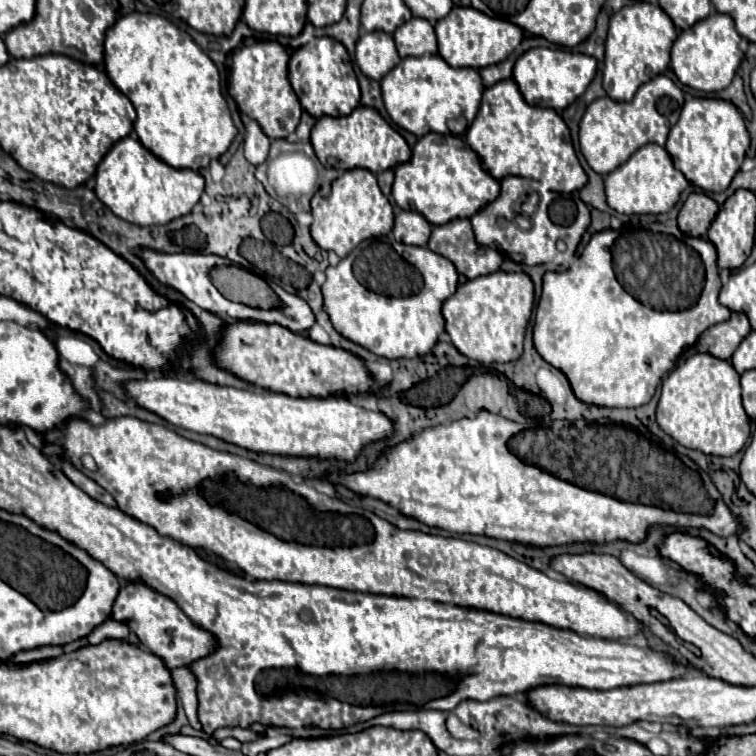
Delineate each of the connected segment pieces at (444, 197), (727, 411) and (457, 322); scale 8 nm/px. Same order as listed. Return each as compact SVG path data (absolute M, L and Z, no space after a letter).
M427 133L413 147L413 157L395 167L393 201L405 211L421 213L431 225L443 225L455 219L469 219L499 195L499 181L483 171L479 157L457 135Z
M695 353L665 377L657 405L657 423L687 449L719 457L739 453L751 433L749 417L741 405L739 373L729 361L715 359L707 353Z
M495 271L471 279L443 303L447 333L457 351L483 365L509 363L523 355L523 337L533 313L533 281L525 273Z

